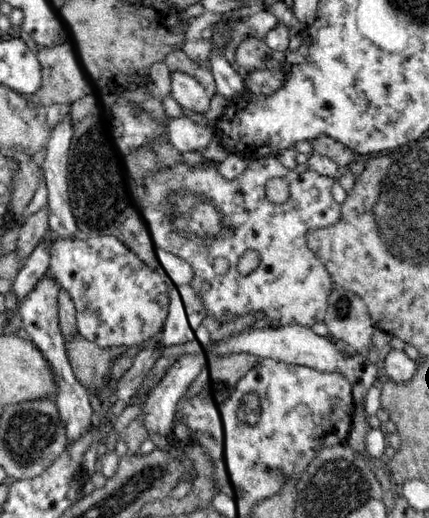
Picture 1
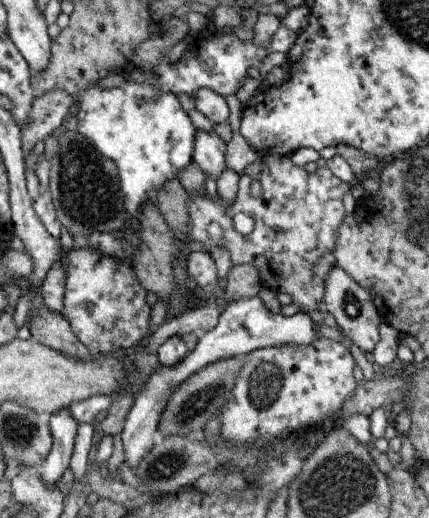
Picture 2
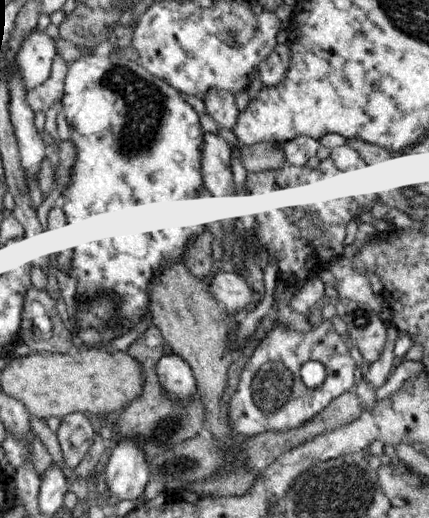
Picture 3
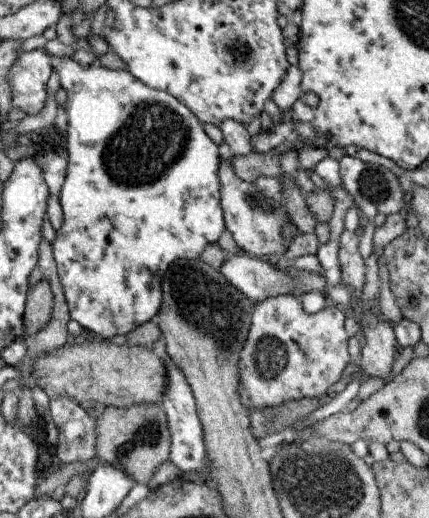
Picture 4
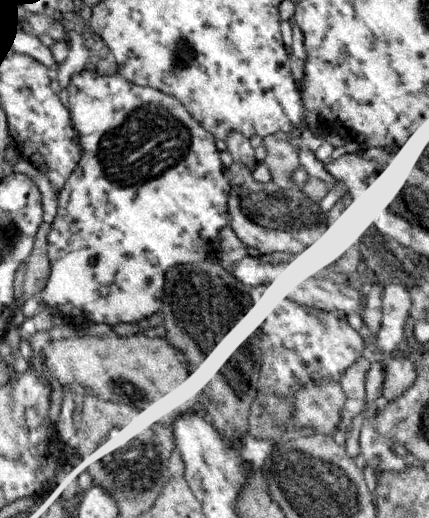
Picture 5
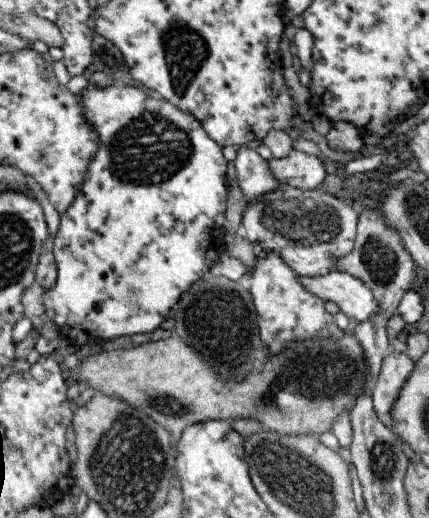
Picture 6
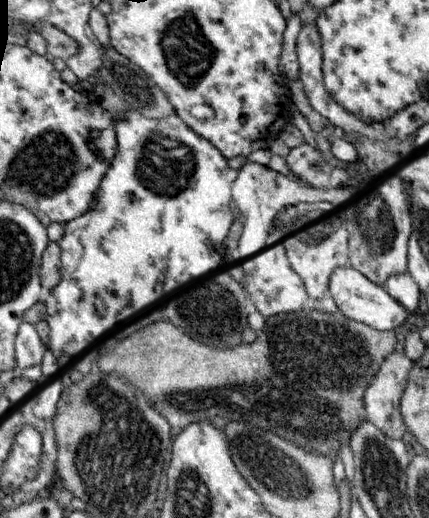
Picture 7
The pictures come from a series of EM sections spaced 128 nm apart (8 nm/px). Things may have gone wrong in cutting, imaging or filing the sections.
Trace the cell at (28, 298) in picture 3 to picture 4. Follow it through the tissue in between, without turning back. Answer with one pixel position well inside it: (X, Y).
(39, 310)

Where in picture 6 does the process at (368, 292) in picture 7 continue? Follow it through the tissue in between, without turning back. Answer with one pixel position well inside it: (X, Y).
(357, 301)

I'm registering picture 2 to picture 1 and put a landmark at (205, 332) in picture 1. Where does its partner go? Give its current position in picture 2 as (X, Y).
(212, 329)

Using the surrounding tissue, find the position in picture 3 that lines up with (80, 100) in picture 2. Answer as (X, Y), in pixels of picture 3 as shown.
(78, 91)

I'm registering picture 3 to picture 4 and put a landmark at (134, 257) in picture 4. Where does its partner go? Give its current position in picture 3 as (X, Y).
(137, 269)

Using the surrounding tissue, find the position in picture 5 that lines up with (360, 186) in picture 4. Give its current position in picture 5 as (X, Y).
(353, 179)

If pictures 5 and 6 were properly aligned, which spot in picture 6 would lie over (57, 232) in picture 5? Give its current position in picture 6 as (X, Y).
(63, 238)

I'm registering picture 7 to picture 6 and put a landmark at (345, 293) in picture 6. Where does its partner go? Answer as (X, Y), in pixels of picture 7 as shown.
(338, 284)

